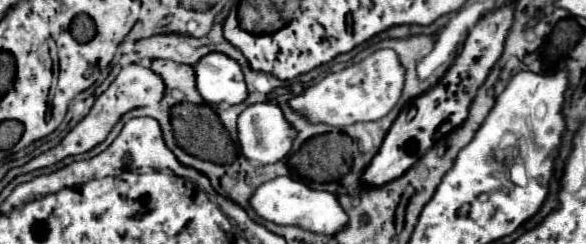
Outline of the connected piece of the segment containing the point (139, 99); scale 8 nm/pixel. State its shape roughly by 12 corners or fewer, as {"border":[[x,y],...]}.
{"border":[[123,67],[89,115],[19,175],[91,151],[127,111],[159,103],[161,75]]}

